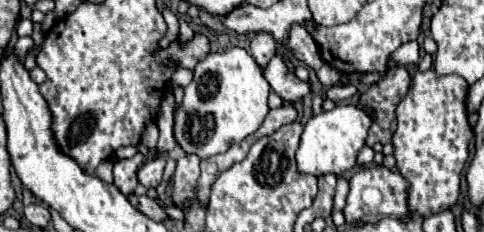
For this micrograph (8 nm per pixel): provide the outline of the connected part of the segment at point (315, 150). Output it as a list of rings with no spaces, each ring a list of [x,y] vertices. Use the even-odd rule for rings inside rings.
[[[353,104],[335,106],[333,110],[321,112],[319,116],[311,116],[305,124],[305,130],[301,134],[301,144],[297,148],[297,166],[299,172],[307,174],[335,174],[341,176],[343,172],[351,170],[357,164],[357,152],[365,146],[367,132],[371,128],[373,118],[361,108]]]

